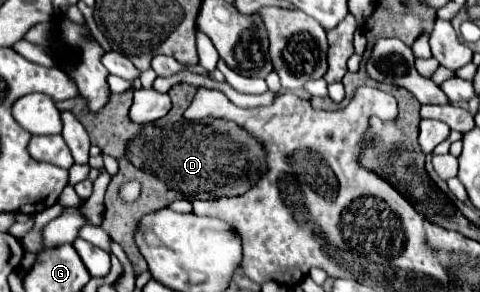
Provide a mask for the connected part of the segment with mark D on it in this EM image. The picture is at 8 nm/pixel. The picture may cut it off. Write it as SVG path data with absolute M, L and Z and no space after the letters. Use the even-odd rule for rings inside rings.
M182 82L172 86L172 90L168 92L172 98L172 110L152 124L134 124L128 118L128 92L112 94L110 102L100 112L90 112L82 98L56 102L60 110L70 110L82 122L94 146L98 146L104 154L112 154L120 162L120 170L112 176L112 182L108 184L106 190L104 198L106 212L102 228L114 242L122 246L128 260L132 262L136 276L146 270L146 260L142 258L142 254L134 244L134 228L140 216L166 208L174 200L192 202L192 200L240 196L250 186L254 186L254 182L262 176L266 168L262 146L238 124L220 118L186 122L182 114L194 100L196 90L198 88L190 84L184 84L182 88ZM132 178L142 184L142 196L132 204L124 204L116 196L116 190L126 180Z

